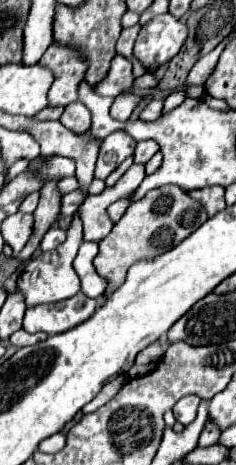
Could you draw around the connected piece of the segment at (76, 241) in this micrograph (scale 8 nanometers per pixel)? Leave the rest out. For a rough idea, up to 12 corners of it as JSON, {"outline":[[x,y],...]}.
{"outline":[[78,213],[58,249],[24,263],[28,307],[80,291],[72,261],[82,243]]}

